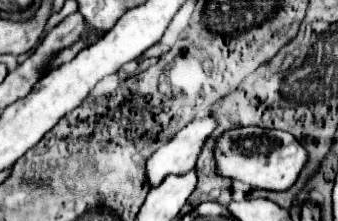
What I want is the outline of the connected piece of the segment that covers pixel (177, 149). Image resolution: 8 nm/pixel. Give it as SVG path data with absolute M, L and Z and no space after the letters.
M206 114L182 128L168 144L160 146L146 164L146 176L152 186L158 186L168 174L184 174L194 168L206 138L218 128L218 120Z

